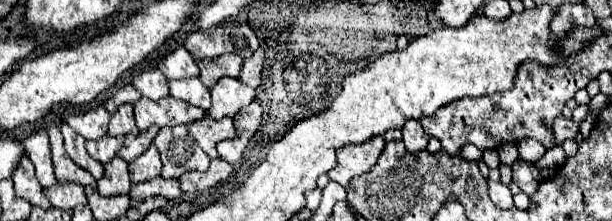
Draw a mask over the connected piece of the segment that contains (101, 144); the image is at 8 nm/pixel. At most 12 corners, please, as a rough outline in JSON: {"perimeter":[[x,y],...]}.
{"perimeter":[[123,137],[87,141],[87,151],[99,163],[109,163]]}

